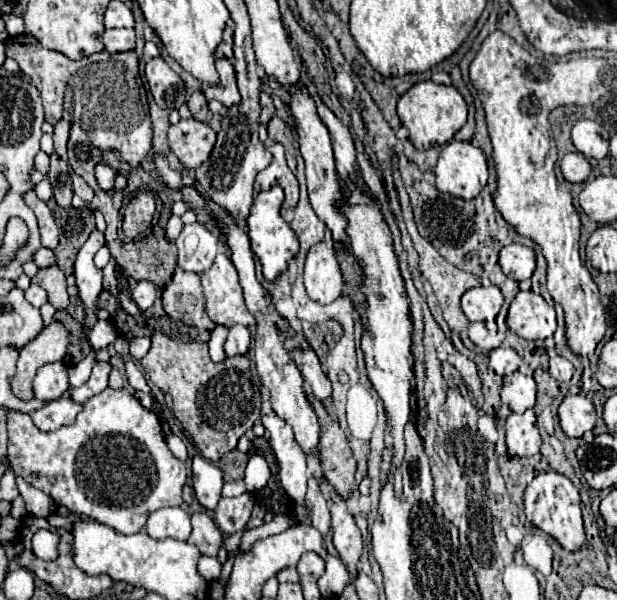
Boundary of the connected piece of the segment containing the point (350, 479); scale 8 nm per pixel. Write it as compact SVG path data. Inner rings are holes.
M309 393L307 395L317 417L321 423L321 437L319 437L319 449L321 449L321 467L323 475L329 481L329 485L347 499L351 495L353 483L355 483L355 471L357 461L349 447L349 441L345 433L341 431L339 423L333 421L329 411Z

